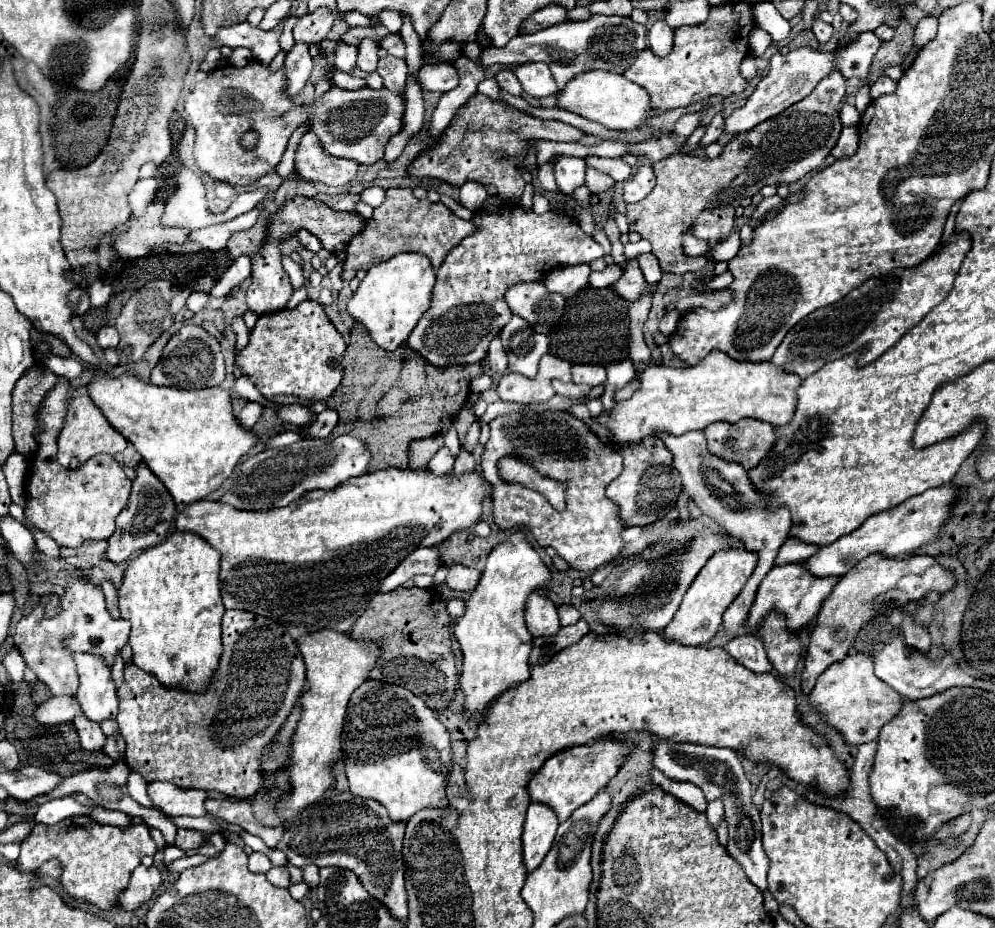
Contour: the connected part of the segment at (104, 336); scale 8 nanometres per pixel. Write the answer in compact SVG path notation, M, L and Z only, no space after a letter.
M100 327L98 329L98 345L104 349L104 347L116 347L118 345L118 331L114 327Z

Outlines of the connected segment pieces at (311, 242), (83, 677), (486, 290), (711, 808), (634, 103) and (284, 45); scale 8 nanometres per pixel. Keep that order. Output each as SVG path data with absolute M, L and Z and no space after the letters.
M300 229L296 237L298 237L298 241L300 241L300 245L302 245L304 249L308 249L308 251L316 251L316 237L314 237L310 231Z
M74 653L74 663L80 677L76 699L84 715L96 723L114 719L118 715L118 695L106 663L90 653Z
M502 205L498 211L478 211L470 219L476 227L472 235L456 245L436 271L436 285L432 291L432 307L422 315L418 325L412 329L406 345L418 351L428 363L436 367L446 365L466 365L478 363L486 357L490 341L502 331L502 327L512 319L512 311L504 301L504 293L514 283L538 281L554 267L580 265L604 257L602 245L598 245L590 235L586 235L578 221L568 215L546 211L542 215L526 211L520 205Z
M718 801L714 803L708 803L708 809L706 809L706 817L708 817L708 825L712 829L718 829L722 817L724 817L724 807L718 807Z
M586 71L586 75L580 73L562 91L558 91L558 107L618 131L640 129L648 123L652 115L652 107L646 91L640 85L630 83L624 75L616 75L608 71Z
M292 17L292 19L287 21L284 31L282 31L282 35L280 36L280 46L285 51L285 53L287 53L295 43L293 37L293 28L296 24L296 21L298 20L298 18L295 18L297 17Z

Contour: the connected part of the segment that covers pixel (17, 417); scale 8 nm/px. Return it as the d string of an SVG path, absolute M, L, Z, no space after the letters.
M28 369L22 379L18 379L16 389L12 393L12 437L14 437L15 451L20 455L32 455L36 451L34 433L38 431L36 425L36 409L42 397L54 387L58 377L52 371L34 371Z

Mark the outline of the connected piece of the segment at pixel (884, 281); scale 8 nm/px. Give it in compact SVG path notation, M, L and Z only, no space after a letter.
M954 235L950 239L950 243L946 243L936 255L932 255L928 261L924 261L922 265L914 267L914 269L894 269L888 275L880 277L880 279L868 279L862 287L854 289L852 293L848 293L844 299L840 299L834 305L822 307L818 311L812 311L810 315L806 315L806 319L802 319L802 323L798 323L798 327L790 329L786 333L786 339L780 343L780 347L776 349L772 363L782 365L786 371L794 371L798 373L802 379L806 379L808 375L816 373L822 365L826 365L828 361L834 361L838 357L850 355L854 351L858 351L858 347L862 351L862 365L878 359L886 349L890 349L908 329L914 327L914 323L920 323L920 319L938 303L944 301L944 297L950 293L950 287L956 279L956 273L960 269L960 263L964 261L966 253L970 251L970 239L966 235Z

